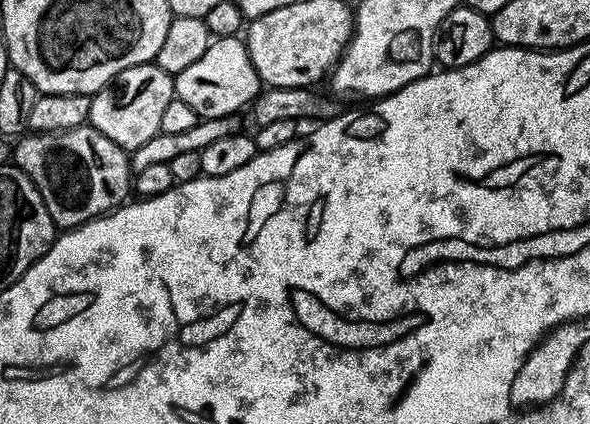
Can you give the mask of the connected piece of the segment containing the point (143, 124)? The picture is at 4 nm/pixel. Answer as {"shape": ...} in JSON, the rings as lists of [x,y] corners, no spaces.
{"shape":[[[145,62],[120,72],[103,90],[91,97],[88,122],[95,130],[108,136],[108,140],[127,152],[133,152],[160,133],[164,108],[168,108],[175,96],[174,78],[154,62]]]}

